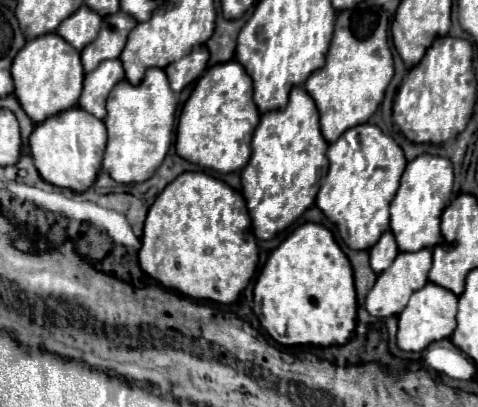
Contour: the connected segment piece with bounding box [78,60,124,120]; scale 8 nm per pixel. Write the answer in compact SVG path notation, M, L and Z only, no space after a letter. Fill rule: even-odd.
M120 60L102 62L94 72L86 74L78 106L102 120L106 116L106 98L110 90L122 80L124 80L124 68Z

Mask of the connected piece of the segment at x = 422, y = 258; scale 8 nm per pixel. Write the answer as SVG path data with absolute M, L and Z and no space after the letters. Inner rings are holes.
M428 248L418 250L418 252L400 252L396 256L396 260L392 262L392 266L388 270L384 270L382 274L378 274L374 288L366 296L366 310L376 318L398 316L406 308L410 296L416 290L426 286L430 266L432 266L432 250L428 250Z

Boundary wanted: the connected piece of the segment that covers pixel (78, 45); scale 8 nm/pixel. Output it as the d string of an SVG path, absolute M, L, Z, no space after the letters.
M80 6L70 18L60 24L58 36L68 40L68 44L72 44L80 52L98 36L100 24L102 18L96 12L92 12L88 6Z

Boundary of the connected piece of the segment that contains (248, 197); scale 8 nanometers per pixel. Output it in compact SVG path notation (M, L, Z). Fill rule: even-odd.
M300 86L290 92L290 102L284 110L270 110L260 116L252 138L252 158L240 174L242 196L258 240L274 238L314 204L328 172L326 148L328 144L320 132L316 104Z

